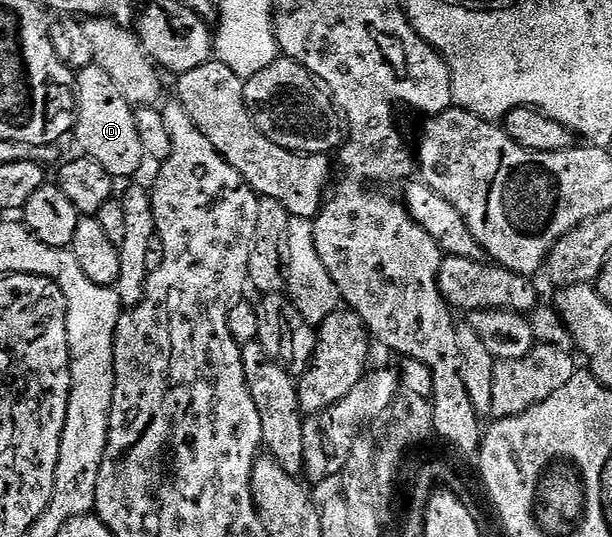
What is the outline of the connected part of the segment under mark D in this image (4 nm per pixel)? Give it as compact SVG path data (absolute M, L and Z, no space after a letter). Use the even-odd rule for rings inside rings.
M90 65L85 70L79 71L74 78L74 93L76 95L76 121L74 123L74 139L81 146L83 157L98 160L98 164L102 164L102 168L106 168L106 172L110 172L110 176L114 180L120 178L132 178L140 170L140 165L145 165L146 159L142 152L142 144L138 141L138 128L136 127L136 110L126 100L126 96L122 96L122 92L118 92L114 80L110 80L107 72L102 72L102 68Z

